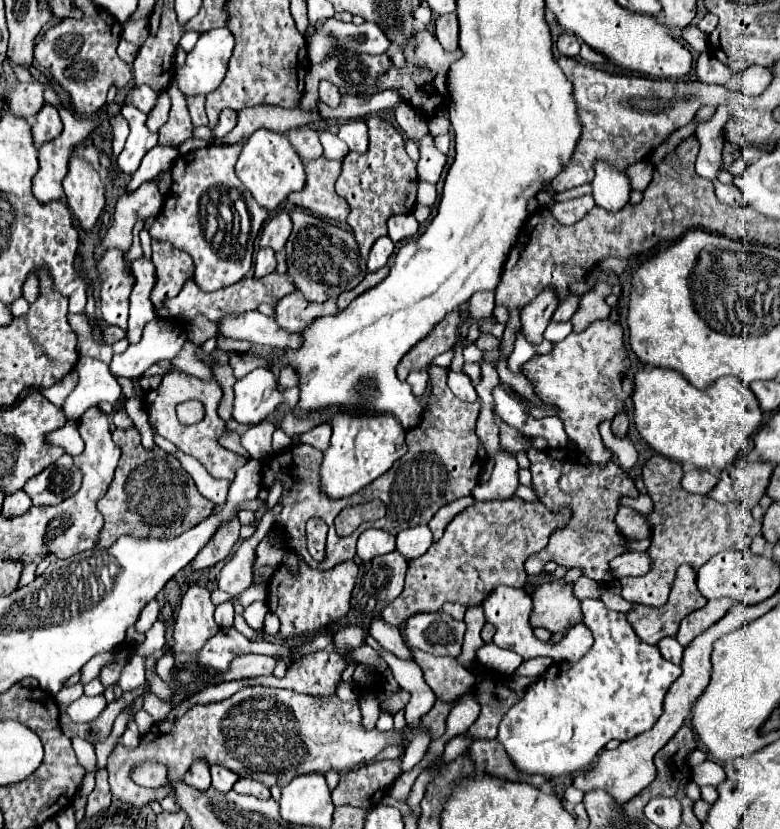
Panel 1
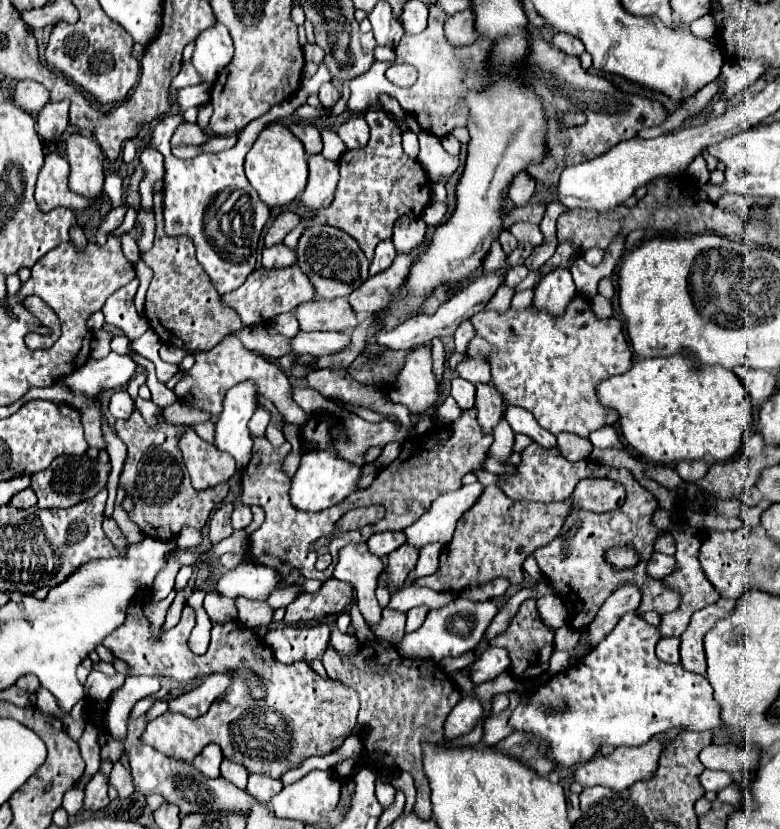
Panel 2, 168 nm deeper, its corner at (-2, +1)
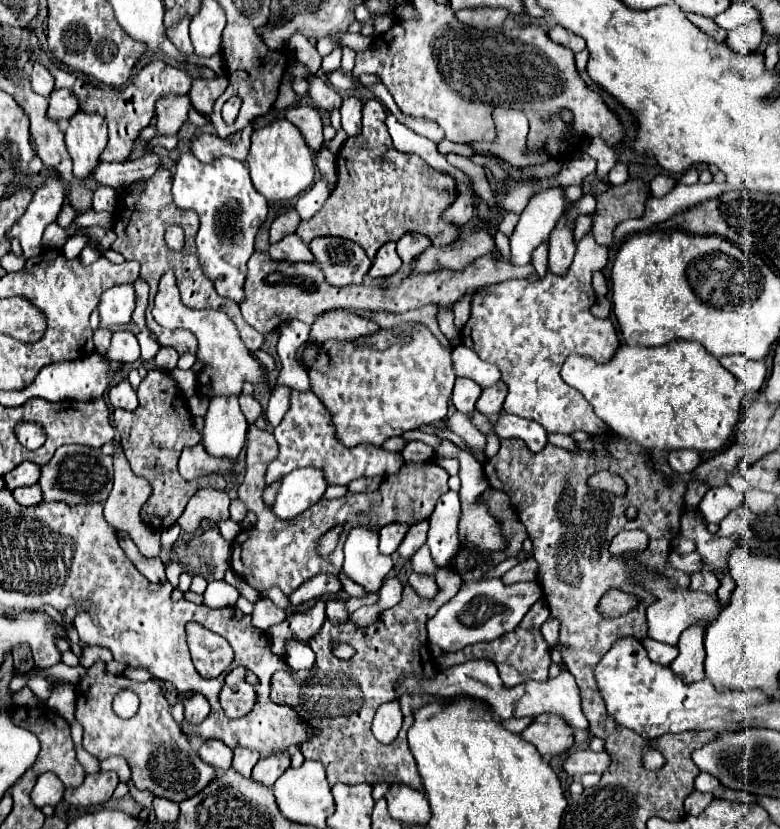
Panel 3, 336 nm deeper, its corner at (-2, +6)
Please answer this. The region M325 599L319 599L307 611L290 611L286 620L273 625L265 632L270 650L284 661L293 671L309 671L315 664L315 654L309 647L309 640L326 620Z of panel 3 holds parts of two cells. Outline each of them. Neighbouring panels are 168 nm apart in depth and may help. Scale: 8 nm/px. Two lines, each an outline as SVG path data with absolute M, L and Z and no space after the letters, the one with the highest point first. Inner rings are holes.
M319 599L313 607L307 611L290 611L286 620L273 625L265 632L267 634L270 650L276 656L283 656L287 646L287 640L309 642L311 637L322 627L326 620L325 599Z
M287 640L284 661L293 671L309 671L315 664L315 654L307 642Z

